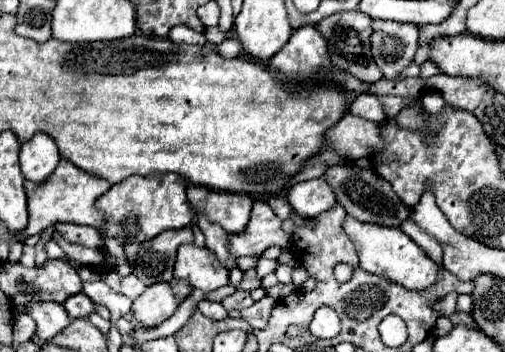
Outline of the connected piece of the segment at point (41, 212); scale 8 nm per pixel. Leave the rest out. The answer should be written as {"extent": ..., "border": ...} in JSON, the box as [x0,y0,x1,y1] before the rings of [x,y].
{"extent":[23,158,109,236],"border":[[[61,158],[57,168],[53,170],[53,174],[41,184],[37,186],[35,182],[25,182],[25,192],[27,192],[27,204],[29,204],[29,226],[23,230],[27,236],[33,234],[41,234],[45,228],[57,224],[57,222],[71,222],[71,224],[85,224],[85,226],[93,226],[93,228],[101,228],[101,224],[105,222],[103,212],[95,208],[95,200],[105,194],[109,190],[109,182],[89,174],[81,168],[77,168],[75,164],[71,164],[69,160]]]}

